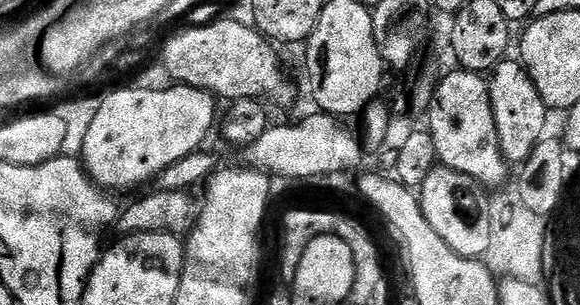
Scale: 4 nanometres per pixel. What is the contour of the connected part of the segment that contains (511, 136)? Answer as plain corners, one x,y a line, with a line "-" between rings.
503,60
494,67
488,78
488,85
502,155
506,157
507,163
521,164
530,159
536,144
542,141
547,133
548,108
544,104
540,92
536,92
536,84
532,84
532,76
528,76
521,61
510,61

